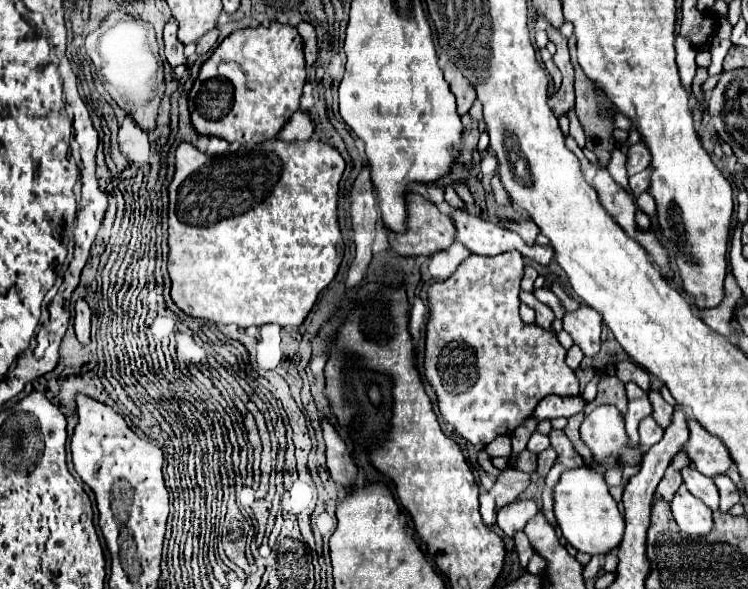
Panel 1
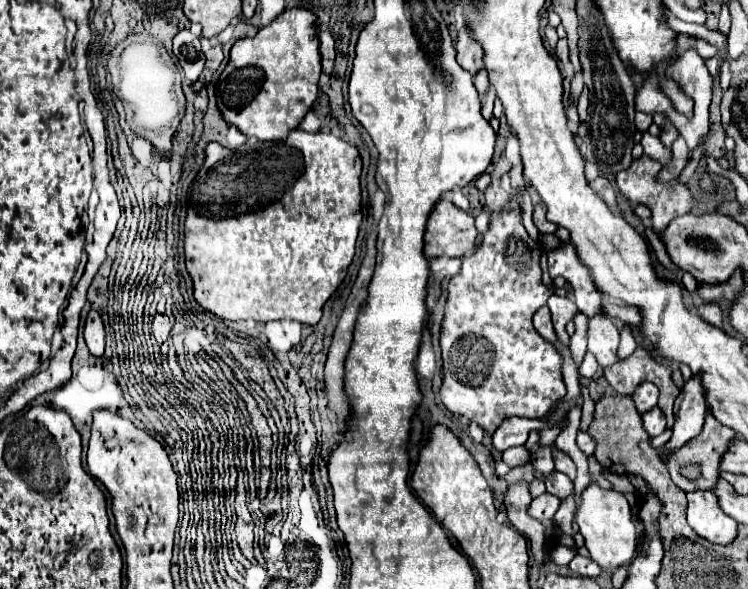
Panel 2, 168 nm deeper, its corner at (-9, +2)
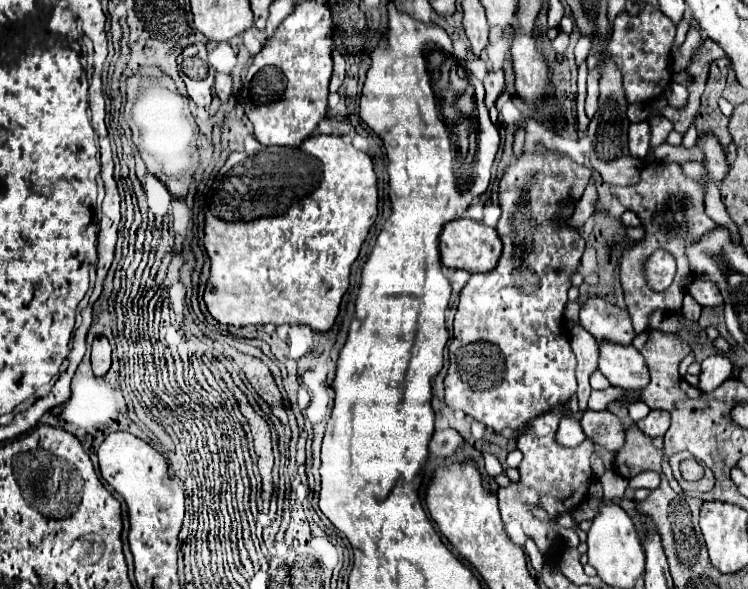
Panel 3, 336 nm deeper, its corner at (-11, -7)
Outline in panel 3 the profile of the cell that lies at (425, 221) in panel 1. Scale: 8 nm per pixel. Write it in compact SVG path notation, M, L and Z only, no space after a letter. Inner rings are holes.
M468 218L452 220L444 226L442 236L440 236L440 254L442 254L442 264L448 268L460 268L470 274L474 272L490 272L496 268L498 258L502 252L502 240L492 226L484 226L482 222L474 222Z

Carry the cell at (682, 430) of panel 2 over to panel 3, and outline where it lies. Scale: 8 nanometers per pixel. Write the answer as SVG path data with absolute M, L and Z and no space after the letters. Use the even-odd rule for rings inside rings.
M712 354L702 362L702 374L700 374L700 384L698 388L702 392L716 390L732 372L732 362L724 354Z

